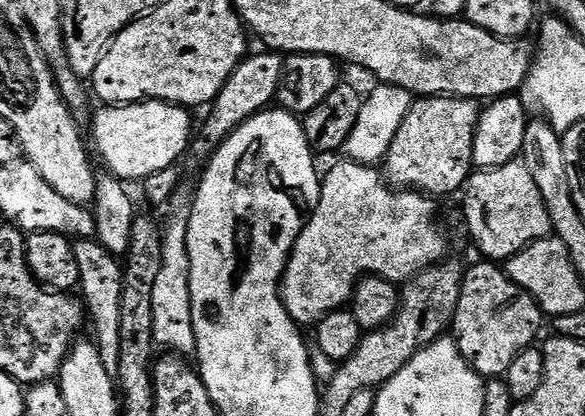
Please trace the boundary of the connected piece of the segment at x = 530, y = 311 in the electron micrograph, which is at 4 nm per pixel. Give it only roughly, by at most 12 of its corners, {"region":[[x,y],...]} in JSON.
{"region":[[480,261],[465,272],[451,338],[483,377],[534,346],[541,306]]}

